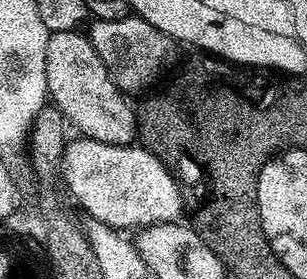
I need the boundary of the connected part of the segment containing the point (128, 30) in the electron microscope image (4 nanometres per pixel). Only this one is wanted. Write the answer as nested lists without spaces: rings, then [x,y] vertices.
[[[136,16],[106,22],[94,21],[92,25],[93,27],[87,30],[87,37],[95,52],[99,52],[99,60],[103,60],[107,72],[113,77],[113,83],[120,88],[121,93],[126,95],[128,90],[145,86],[152,74],[156,74],[157,66],[165,56],[165,38],[152,30],[152,25],[147,24],[147,20]]]

